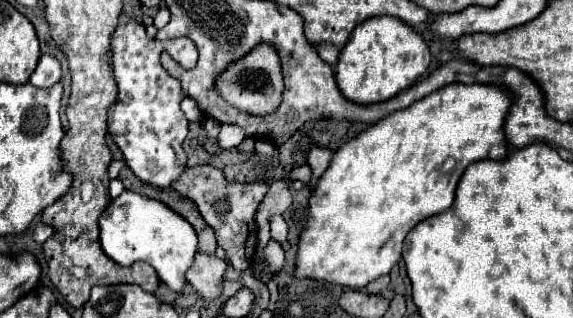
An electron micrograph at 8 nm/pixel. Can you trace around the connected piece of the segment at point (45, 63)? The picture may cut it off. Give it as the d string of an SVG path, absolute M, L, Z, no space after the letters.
M41 55L29 83L35 87L51 87L61 79L61 63L53 55Z

